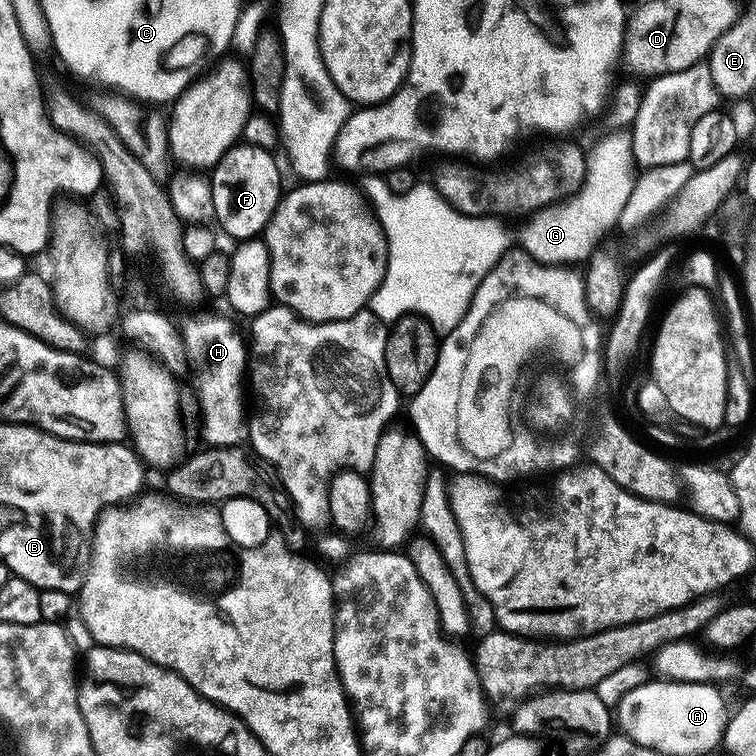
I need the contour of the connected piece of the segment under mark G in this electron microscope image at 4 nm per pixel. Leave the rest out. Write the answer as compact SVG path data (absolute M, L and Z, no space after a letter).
M612 130L606 134L585 157L587 170L579 190L562 201L540 208L527 219L522 247L541 264L562 266L585 261L604 234L619 223L636 179L635 173L632 174L636 166L633 140L626 130Z

